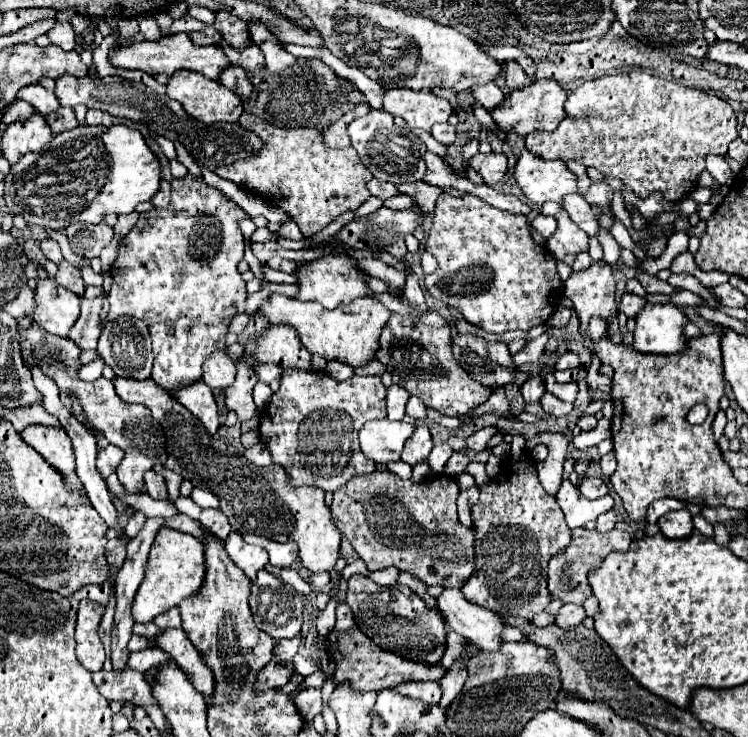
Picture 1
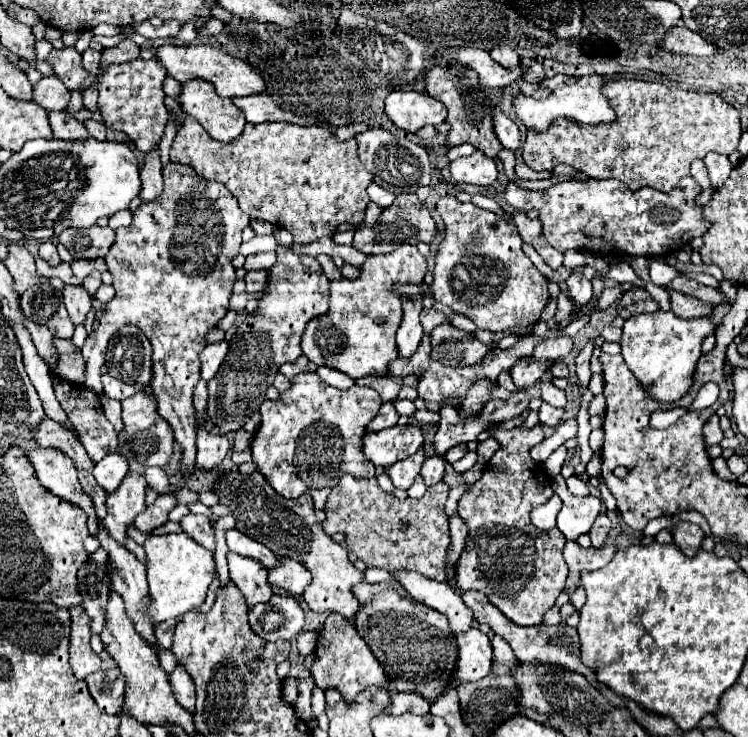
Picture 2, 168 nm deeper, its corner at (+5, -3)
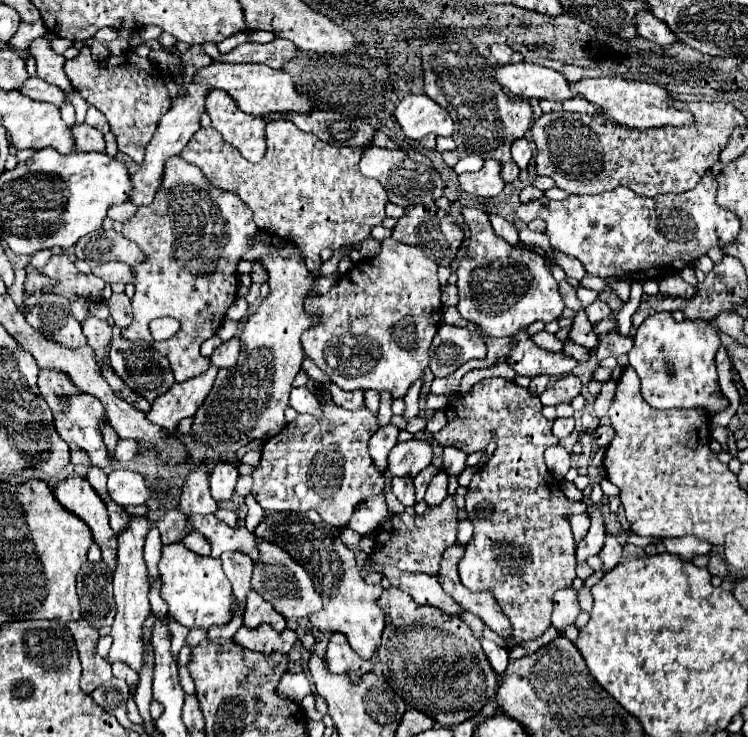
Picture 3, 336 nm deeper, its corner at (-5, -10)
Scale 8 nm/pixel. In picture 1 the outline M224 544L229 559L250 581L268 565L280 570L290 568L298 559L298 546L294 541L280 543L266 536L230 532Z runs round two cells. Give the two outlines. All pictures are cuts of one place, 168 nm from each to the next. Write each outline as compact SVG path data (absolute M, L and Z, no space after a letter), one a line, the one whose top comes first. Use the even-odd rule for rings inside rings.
M230 532L224 544L229 559L241 569L242 573L245 573L250 581L254 581L257 573L268 567L268 552L258 545L248 544L241 534Z
M242 534L242 538L244 538L248 544L258 545L259 547L264 548L264 550L268 552L268 565L275 566L276 570L290 568L297 562L297 542L287 541L280 543L276 542L276 540L271 540L271 538L267 538L266 536L253 534Z

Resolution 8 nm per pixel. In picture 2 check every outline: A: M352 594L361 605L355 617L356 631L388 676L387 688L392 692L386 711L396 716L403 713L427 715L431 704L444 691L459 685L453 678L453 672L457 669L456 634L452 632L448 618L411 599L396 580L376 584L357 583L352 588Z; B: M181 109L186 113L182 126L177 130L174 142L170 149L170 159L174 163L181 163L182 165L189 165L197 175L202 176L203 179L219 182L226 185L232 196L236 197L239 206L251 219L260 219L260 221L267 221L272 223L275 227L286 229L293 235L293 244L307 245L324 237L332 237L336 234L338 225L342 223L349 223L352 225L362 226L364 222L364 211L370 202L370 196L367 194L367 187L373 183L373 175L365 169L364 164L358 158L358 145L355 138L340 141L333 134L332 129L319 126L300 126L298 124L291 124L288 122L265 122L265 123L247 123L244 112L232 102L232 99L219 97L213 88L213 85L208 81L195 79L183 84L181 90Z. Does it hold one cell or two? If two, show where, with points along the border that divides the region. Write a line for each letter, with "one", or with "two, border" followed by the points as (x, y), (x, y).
A: two, border (392, 691), (417, 692), (430, 704)
B: two, border (187, 116), (191, 115), (212, 138), (222, 142), (233, 140), (238, 136), (246, 121)

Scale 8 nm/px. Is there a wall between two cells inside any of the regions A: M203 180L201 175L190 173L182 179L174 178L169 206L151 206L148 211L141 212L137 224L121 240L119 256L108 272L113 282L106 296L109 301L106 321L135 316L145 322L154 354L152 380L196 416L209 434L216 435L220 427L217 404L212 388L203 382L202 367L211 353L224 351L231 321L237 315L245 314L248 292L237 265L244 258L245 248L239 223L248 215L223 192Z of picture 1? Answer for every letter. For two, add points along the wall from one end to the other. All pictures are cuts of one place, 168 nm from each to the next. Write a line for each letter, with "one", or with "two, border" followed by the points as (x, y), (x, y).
A: two, border (201, 379), (199, 378), (190, 384), (182, 385), (171, 393)

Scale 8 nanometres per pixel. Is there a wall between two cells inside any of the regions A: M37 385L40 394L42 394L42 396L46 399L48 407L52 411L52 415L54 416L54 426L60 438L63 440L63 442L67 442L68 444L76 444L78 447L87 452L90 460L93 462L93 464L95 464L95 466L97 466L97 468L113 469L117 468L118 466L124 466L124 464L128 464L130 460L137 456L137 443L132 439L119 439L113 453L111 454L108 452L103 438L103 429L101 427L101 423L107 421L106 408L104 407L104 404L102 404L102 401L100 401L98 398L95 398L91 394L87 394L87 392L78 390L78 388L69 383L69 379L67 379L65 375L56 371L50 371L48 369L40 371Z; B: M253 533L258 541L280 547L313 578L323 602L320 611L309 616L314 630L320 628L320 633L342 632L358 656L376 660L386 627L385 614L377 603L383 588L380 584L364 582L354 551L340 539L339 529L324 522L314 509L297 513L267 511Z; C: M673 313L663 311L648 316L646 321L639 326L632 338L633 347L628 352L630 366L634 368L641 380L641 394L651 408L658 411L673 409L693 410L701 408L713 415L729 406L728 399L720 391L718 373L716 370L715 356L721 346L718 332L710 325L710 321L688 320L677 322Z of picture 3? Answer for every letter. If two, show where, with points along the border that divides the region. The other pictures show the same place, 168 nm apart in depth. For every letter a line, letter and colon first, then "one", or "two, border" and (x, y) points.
A: one
B: one
C: one

